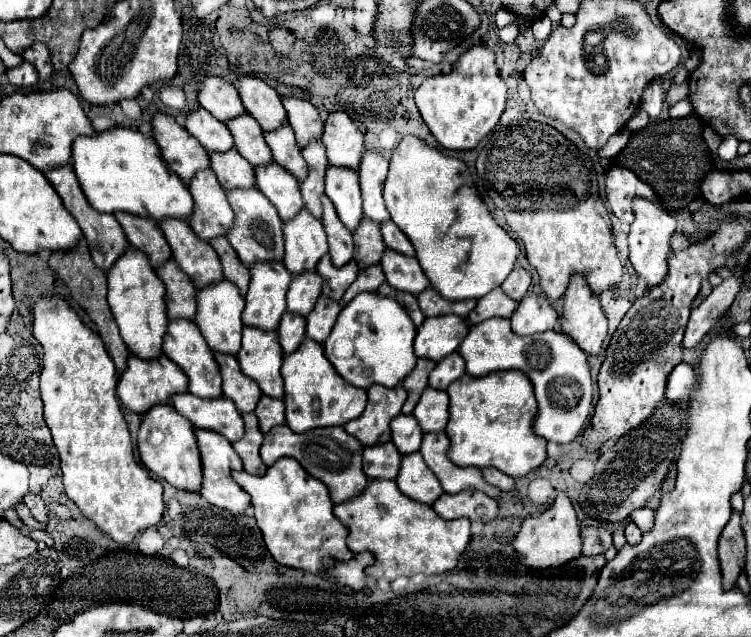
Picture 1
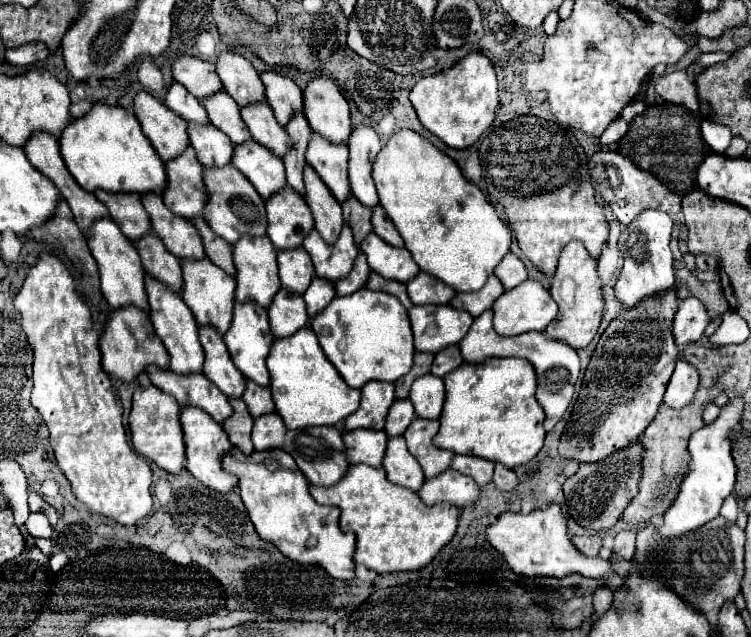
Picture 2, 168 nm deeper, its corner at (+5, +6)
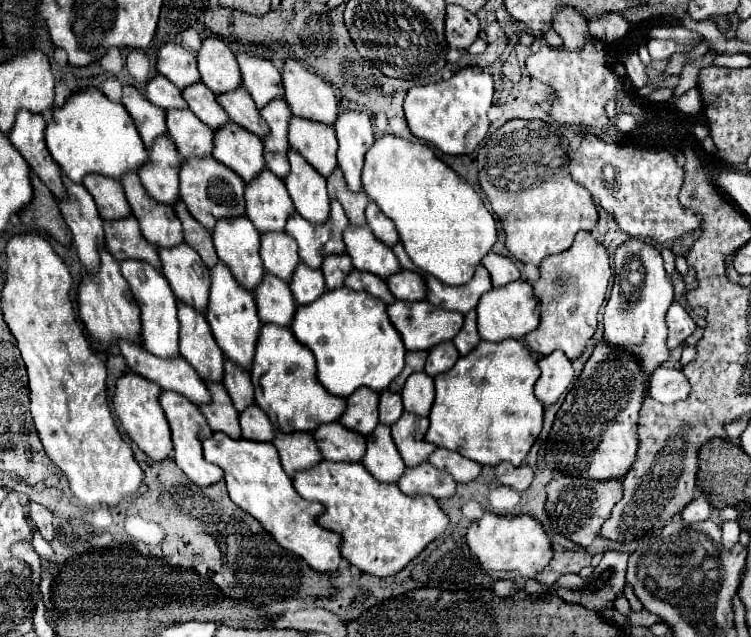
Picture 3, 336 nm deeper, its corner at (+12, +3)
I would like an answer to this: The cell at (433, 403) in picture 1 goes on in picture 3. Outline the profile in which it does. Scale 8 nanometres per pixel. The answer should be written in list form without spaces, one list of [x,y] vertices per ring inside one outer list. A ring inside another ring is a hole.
[[[412,373],[408,377],[404,389],[402,389],[402,399],[404,399],[404,411],[428,417],[430,407],[434,403],[434,379],[428,377],[428,373]]]

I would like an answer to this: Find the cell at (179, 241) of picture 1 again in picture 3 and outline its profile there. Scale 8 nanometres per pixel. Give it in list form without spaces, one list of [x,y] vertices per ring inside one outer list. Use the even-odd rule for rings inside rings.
[[[128,173],[122,181],[126,199],[130,203],[132,215],[140,223],[140,231],[152,245],[160,247],[174,247],[180,245],[182,239],[182,225],[170,205],[158,203],[152,199],[140,183],[138,173]]]

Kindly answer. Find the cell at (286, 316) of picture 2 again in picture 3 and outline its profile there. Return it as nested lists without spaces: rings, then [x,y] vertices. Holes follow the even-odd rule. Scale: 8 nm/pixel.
[[[264,273],[260,287],[254,289],[254,301],[262,323],[274,323],[282,327],[290,325],[296,311],[296,303],[286,281]]]

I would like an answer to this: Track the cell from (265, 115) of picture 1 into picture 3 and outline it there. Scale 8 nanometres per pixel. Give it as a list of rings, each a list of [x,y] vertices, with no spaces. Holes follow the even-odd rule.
[[[216,35],[204,37],[196,53],[202,83],[214,93],[226,93],[242,85],[240,69],[230,47]]]

